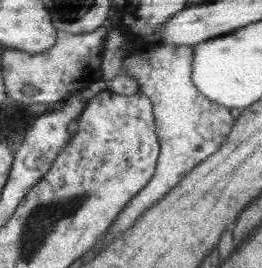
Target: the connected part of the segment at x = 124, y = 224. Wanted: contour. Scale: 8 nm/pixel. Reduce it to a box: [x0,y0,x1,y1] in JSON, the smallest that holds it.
[94,28,233,250]

